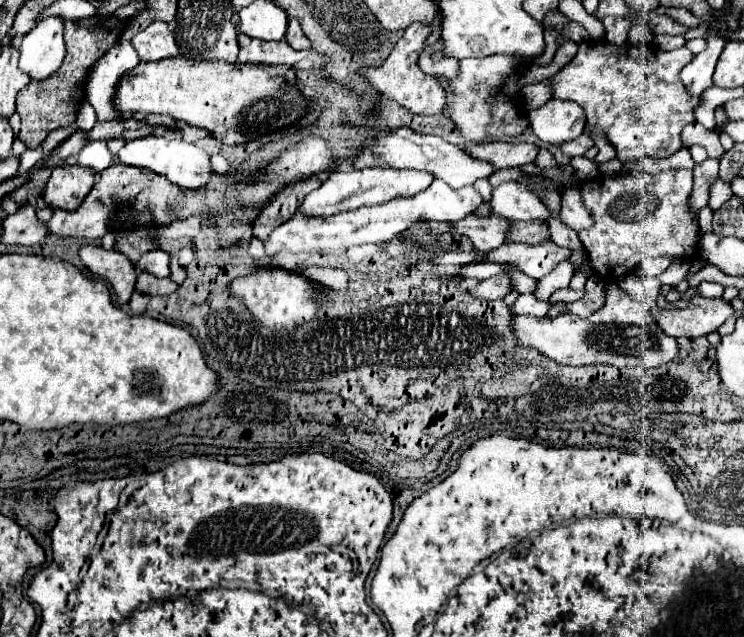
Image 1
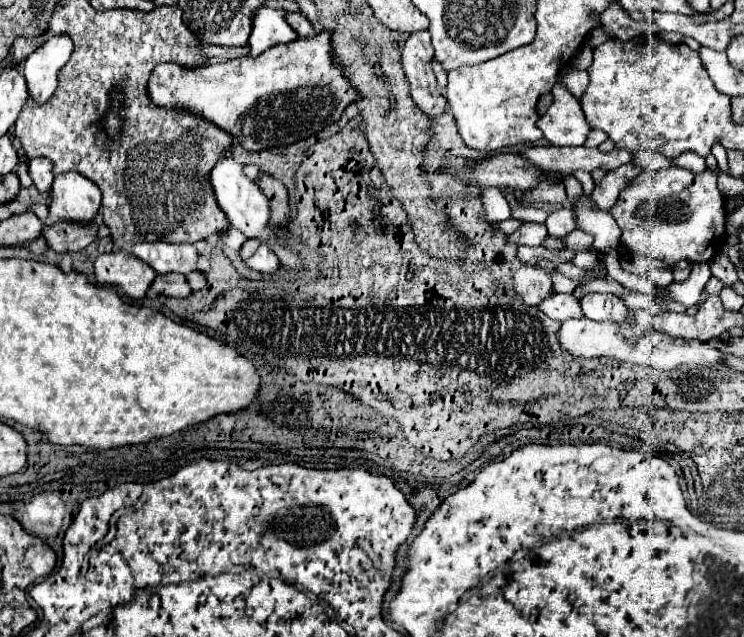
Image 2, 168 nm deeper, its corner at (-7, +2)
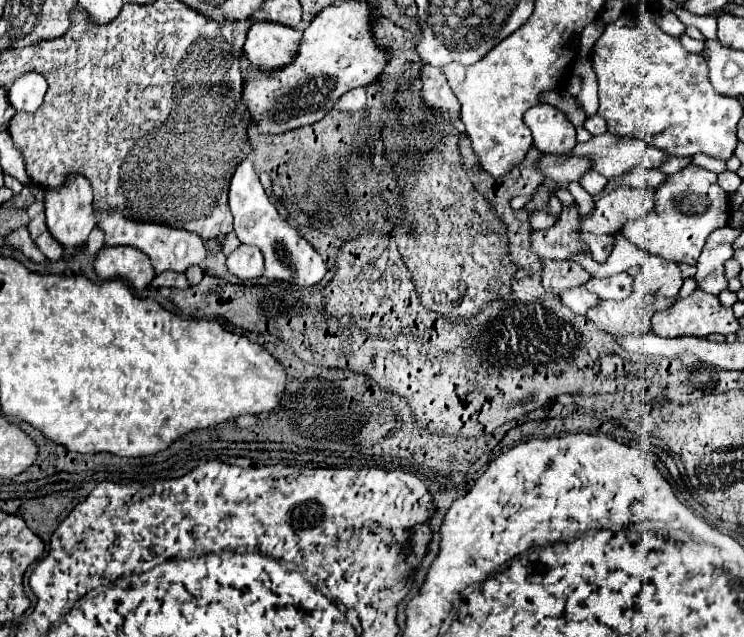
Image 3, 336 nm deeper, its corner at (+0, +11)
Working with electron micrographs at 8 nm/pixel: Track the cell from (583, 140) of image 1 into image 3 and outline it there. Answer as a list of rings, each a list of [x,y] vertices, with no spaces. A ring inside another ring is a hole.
[[[591,116],[591,118],[585,120],[585,128],[593,136],[599,136],[599,134],[603,134],[607,130],[607,124],[605,124],[605,120],[601,116]]]

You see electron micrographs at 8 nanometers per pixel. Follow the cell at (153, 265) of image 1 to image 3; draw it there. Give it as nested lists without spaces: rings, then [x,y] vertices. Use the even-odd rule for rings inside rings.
[[[103,212],[99,220],[99,228],[105,232],[105,244],[107,246],[133,246],[141,250],[143,254],[149,256],[155,274],[161,274],[165,270],[173,272],[185,272],[189,266],[199,264],[205,258],[205,242],[183,230],[167,228],[163,224],[141,224],[141,222],[131,222],[123,218],[119,212]]]

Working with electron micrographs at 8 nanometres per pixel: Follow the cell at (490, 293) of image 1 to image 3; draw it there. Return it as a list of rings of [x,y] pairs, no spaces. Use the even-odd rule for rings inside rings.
[[[541,260],[541,268],[543,268],[541,284],[547,292],[553,294],[559,294],[565,288],[581,286],[585,280],[591,278],[591,274],[585,268],[569,260]]]

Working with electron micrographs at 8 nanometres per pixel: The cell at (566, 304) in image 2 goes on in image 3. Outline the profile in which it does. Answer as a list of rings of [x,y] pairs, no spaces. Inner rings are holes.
[[[583,288],[563,290],[563,292],[559,294],[559,298],[561,298],[561,302],[563,302],[567,308],[571,308],[575,314],[585,314],[587,308],[591,308],[591,306],[595,306],[595,304],[599,302],[599,298],[597,298],[595,294],[583,290]]]

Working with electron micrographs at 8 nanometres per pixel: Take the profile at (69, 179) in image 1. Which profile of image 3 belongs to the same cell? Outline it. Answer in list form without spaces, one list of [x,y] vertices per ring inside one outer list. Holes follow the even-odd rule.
[[[67,176],[59,188],[45,190],[45,216],[49,232],[59,240],[65,248],[87,244],[87,236],[97,224],[97,216],[93,212],[93,188],[85,176]]]

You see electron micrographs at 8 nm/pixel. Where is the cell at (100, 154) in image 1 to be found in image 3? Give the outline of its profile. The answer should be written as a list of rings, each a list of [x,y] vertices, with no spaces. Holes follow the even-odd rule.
[[[251,160],[241,162],[233,172],[229,186],[229,208],[233,214],[233,226],[237,238],[243,244],[255,244],[257,248],[261,248],[265,256],[265,270],[263,270],[265,278],[287,280],[299,286],[313,286],[325,276],[327,266],[323,258],[305,238],[299,236],[295,228],[291,228],[285,220],[281,220],[275,204],[265,194]]]

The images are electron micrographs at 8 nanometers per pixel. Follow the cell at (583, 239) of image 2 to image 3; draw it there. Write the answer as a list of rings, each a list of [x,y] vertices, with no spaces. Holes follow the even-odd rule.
[[[617,188],[595,196],[597,208],[589,216],[579,218],[583,232],[615,234],[627,220],[637,220],[653,208],[653,188]]]

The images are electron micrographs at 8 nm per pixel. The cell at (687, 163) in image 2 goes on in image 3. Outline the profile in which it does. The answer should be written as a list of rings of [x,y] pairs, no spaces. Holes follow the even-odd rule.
[[[703,154],[691,156],[691,164],[699,166],[699,168],[705,168],[705,170],[711,170],[711,172],[717,172],[717,174],[725,170],[725,162],[715,160],[715,158],[709,158],[709,156],[703,156]]]

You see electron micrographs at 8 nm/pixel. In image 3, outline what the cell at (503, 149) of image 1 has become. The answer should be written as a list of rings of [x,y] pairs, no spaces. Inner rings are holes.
[[[601,134],[591,138],[585,144],[577,144],[567,156],[585,156],[591,160],[591,168],[603,176],[619,176],[629,172],[633,166],[641,164],[643,168],[659,168],[661,162],[665,160],[665,154],[659,148],[651,148],[649,144],[645,144],[643,140],[635,140],[635,138],[621,138],[621,136],[613,136],[613,134]]]

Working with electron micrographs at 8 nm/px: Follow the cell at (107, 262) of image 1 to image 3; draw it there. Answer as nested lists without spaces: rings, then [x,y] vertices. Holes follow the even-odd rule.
[[[105,246],[97,252],[95,272],[101,280],[123,278],[135,290],[143,290],[153,280],[155,272],[143,252],[131,246]]]

